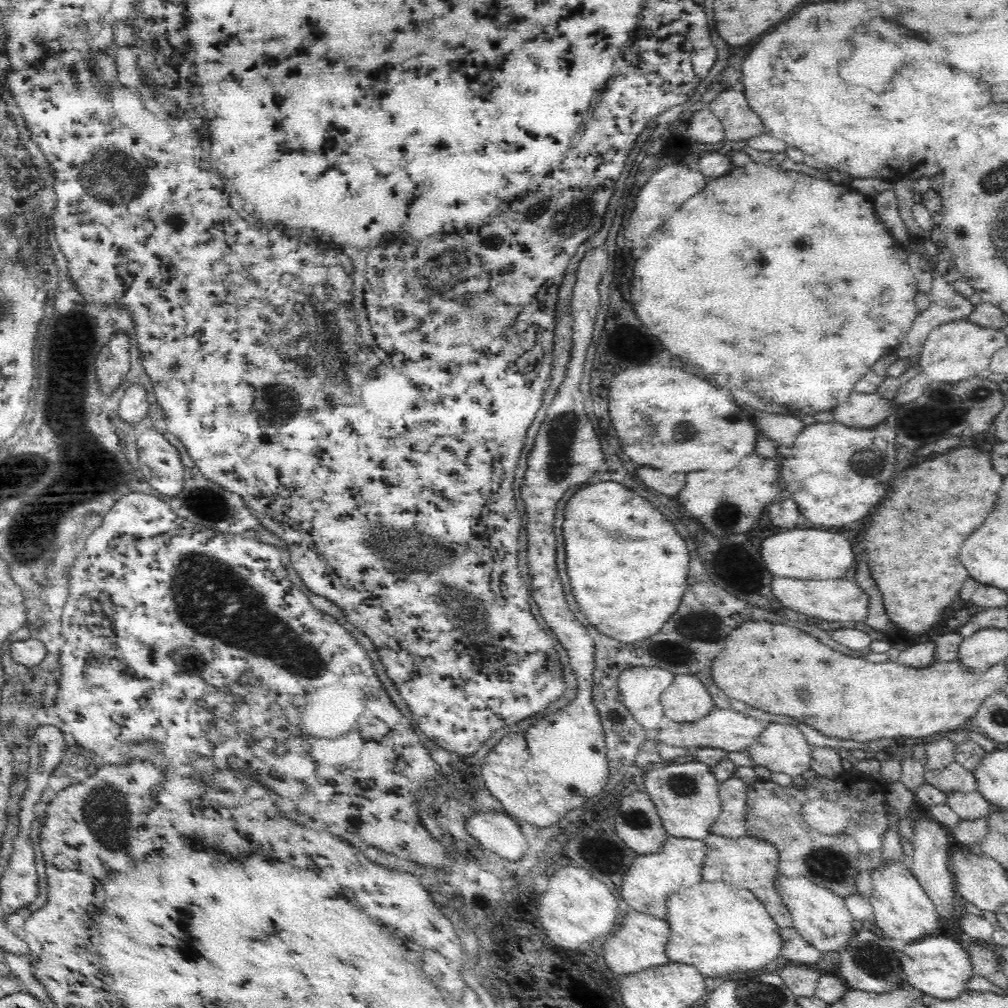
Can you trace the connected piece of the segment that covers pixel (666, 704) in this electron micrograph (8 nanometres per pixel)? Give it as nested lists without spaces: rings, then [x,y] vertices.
[[[675,675],[672,684],[665,688],[660,695],[660,702],[663,706],[664,716],[668,716],[670,720],[679,723],[698,720],[700,717],[706,716],[715,707],[706,686],[696,676],[690,675]]]

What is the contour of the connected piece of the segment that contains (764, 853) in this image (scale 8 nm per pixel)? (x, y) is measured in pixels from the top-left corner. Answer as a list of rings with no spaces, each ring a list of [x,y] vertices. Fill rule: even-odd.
[[[710,833],[705,837],[704,848],[706,856],[702,864],[702,878],[708,882],[719,880],[731,883],[733,886],[746,887],[768,910],[779,928],[792,927],[792,915],[786,909],[784,901],[775,890],[773,880],[779,875],[779,858],[776,847],[753,836],[743,836],[737,839]]]

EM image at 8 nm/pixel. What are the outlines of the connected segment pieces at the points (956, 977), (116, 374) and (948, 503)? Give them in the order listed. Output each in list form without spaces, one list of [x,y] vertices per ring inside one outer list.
[[[928,936],[901,948],[903,956],[900,962],[904,973],[908,975],[908,986],[942,1000],[956,1000],[968,990],[968,982],[974,975],[969,955],[961,943],[944,936]]]
[[[124,333],[112,335],[108,344],[101,348],[100,354],[96,357],[96,383],[102,395],[112,394],[128,374],[131,367],[129,337],[130,335]]]
[[[958,448],[948,454],[940,454],[922,462],[920,466],[900,472],[892,480],[886,496],[872,516],[872,526],[864,534],[864,544],[872,578],[884,596],[886,614],[896,626],[914,634],[926,632],[942,618],[944,610],[952,606],[962,584],[970,578],[968,570],[958,560],[958,550],[962,548],[964,540],[988,518],[996,506],[1000,488],[1002,476],[992,468],[990,454],[972,448]]]

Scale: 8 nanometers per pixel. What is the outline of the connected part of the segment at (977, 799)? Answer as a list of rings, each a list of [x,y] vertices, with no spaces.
[[[952,790],[947,794],[947,803],[961,820],[976,820],[989,816],[993,811],[992,804],[978,792],[960,792]]]

